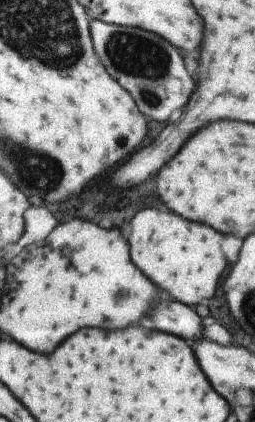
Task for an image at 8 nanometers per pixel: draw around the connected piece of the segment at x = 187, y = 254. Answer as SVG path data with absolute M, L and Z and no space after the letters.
M156 208L138 212L130 222L130 232L126 238L130 260L136 269L152 285L188 307L206 303L214 295L216 284L226 266L224 254L218 246L220 240L222 236L218 232Z

